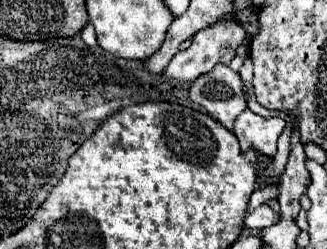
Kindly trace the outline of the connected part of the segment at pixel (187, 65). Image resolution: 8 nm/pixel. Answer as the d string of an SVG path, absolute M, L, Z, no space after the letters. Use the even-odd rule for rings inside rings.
M219 21L213 27L195 33L195 37L191 39L191 47L187 51L179 51L171 59L171 63L165 69L165 75L169 79L187 79L187 81L193 81L199 75L209 73L219 63L229 65L231 59L237 53L237 47L243 43L243 39L245 39L245 29L239 23L235 23L235 21Z

